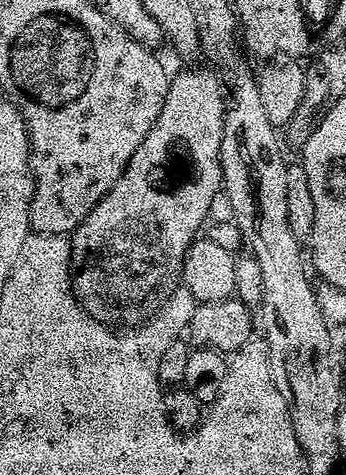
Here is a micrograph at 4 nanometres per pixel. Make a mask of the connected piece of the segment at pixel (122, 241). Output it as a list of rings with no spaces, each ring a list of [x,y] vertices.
[[[198,67],[187,68],[190,69],[187,73],[182,73],[179,77],[175,76],[171,80],[168,99],[164,103],[164,111],[160,111],[160,119],[156,119],[156,127],[152,127],[152,131],[148,131],[148,139],[144,139],[144,143],[140,143],[140,151],[136,151],[136,155],[132,155],[132,163],[128,163],[120,183],[116,183],[116,187],[96,206],[92,211],[92,215],[88,215],[88,219],[84,219],[82,226],[69,238],[70,263],[74,276],[75,297],[82,304],[83,311],[89,317],[96,319],[104,326],[113,327],[118,331],[136,329],[139,325],[144,325],[147,321],[154,320],[166,308],[170,298],[174,296],[174,292],[183,284],[182,272],[184,271],[186,256],[190,248],[194,246],[194,242],[199,240],[201,233],[198,232],[201,231],[202,224],[204,224],[204,229],[204,226],[210,221],[212,201],[224,189],[222,179],[222,140],[224,139],[224,123],[226,122],[226,110],[228,108],[228,89],[224,84],[223,78],[213,68],[194,68]]]

